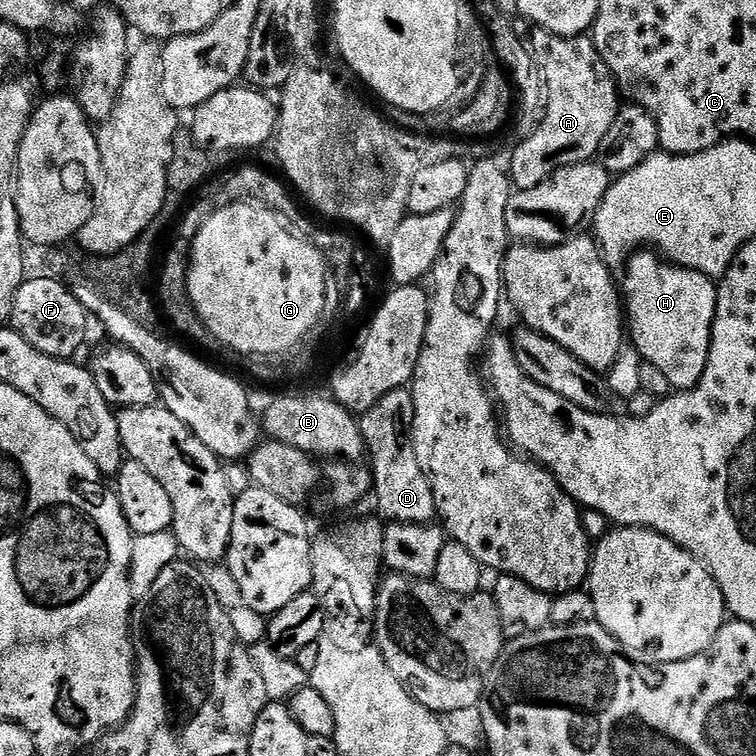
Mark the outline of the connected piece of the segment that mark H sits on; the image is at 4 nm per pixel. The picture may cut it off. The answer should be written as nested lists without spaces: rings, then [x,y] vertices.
[[[652,250],[633,252],[622,275],[631,347],[643,363],[658,366],[674,390],[695,388],[706,370],[712,345],[717,281],[701,272],[665,262]]]

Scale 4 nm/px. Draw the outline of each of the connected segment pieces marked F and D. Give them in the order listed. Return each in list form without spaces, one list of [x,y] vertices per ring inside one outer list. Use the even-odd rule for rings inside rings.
[[[30,278],[23,280],[12,299],[12,314],[10,326],[34,350],[38,350],[47,356],[53,356],[59,360],[72,360],[75,352],[84,344],[88,336],[88,312],[78,302],[71,287],[60,278]]]
[[[399,388],[386,394],[370,410],[359,417],[362,438],[367,448],[367,459],[372,459],[370,471],[376,496],[376,508],[388,524],[431,524],[437,519],[434,490],[418,466],[418,454],[414,454],[412,419],[414,398],[408,388]]]

